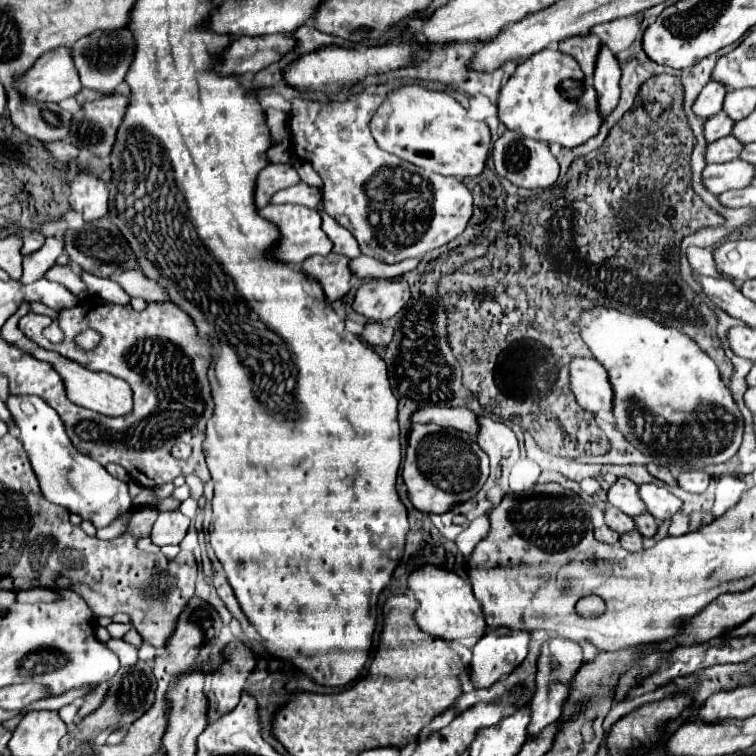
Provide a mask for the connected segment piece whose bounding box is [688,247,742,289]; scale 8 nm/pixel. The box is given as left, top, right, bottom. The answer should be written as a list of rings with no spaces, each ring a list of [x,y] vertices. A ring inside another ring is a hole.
[[[690,247],[688,249],[688,261],[692,265],[692,269],[700,275],[708,275],[708,277],[724,277],[728,281],[732,281],[738,289],[740,289],[740,281],[736,279],[730,279],[726,275],[722,275],[718,269],[716,269],[716,263],[714,263],[714,255],[712,255],[712,249],[700,249],[700,247]]]

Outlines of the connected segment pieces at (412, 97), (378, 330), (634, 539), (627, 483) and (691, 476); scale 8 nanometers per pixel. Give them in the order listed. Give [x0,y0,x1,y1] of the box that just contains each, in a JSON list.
[[370,85,492,179],[362,323,394,345],[620,531,644,551],[608,479,646,517],[678,471,710,493]]

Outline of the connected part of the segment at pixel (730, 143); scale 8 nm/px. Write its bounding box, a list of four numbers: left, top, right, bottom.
[706,135,744,163]

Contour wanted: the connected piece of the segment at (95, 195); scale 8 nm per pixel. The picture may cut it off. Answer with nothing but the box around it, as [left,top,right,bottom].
[70,173,108,221]

